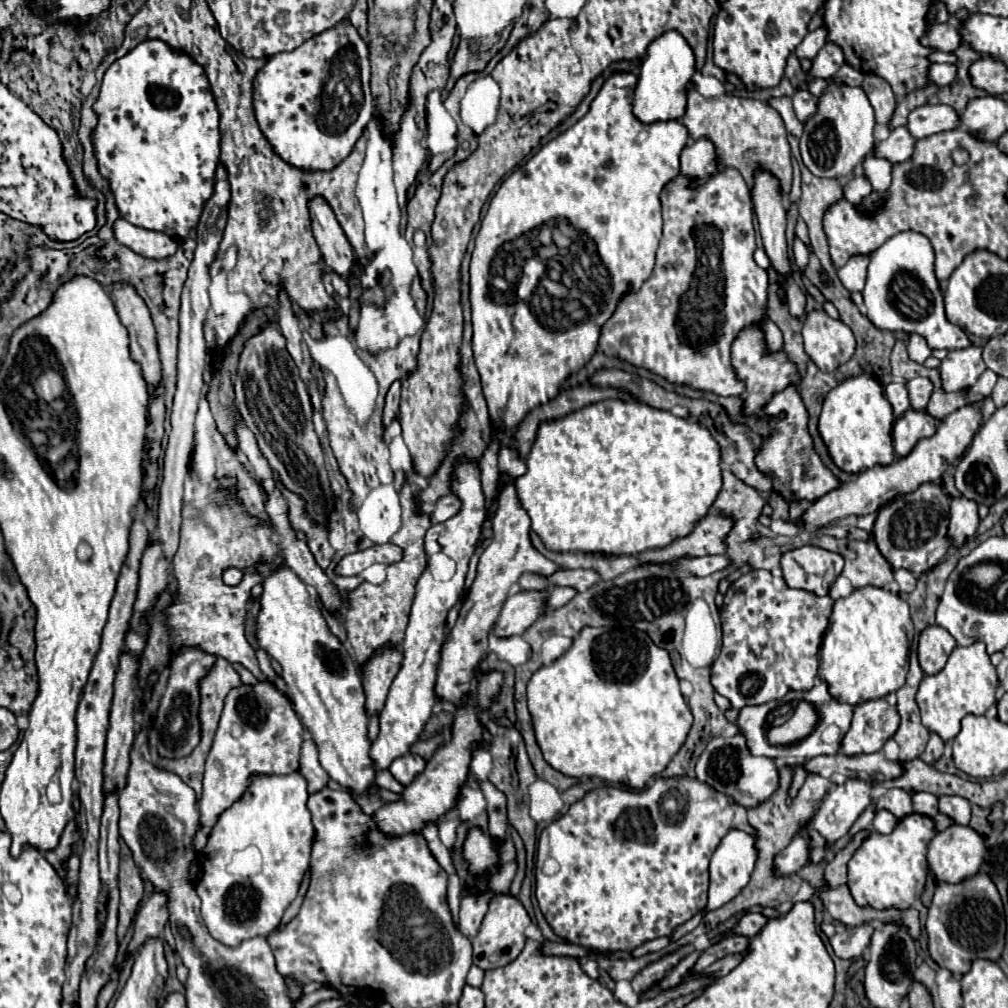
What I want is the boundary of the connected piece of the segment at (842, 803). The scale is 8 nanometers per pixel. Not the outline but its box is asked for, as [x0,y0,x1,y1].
[811,777,873,845]

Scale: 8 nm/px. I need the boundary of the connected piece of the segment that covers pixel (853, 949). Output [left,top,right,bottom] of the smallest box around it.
[829,923,873,959]

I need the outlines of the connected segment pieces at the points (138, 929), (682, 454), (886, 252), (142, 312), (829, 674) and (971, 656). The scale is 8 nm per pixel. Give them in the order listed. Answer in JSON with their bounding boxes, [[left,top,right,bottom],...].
[[129,891,169,953],[515,399,721,555],[863,231,969,349],[111,285,161,403],[819,587,913,705],[917,641,997,741]]

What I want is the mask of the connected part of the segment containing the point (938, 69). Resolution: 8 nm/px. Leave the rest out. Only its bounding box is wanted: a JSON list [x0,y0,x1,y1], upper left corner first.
[929,63,957,87]

